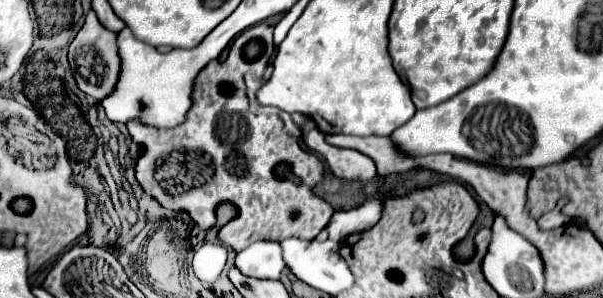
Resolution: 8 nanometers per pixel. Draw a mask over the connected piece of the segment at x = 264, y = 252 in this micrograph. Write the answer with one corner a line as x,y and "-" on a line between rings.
259,240
249,244
237,254
235,266
253,278
269,278
279,280
281,270
285,268
285,260
281,256
279,242
273,240

